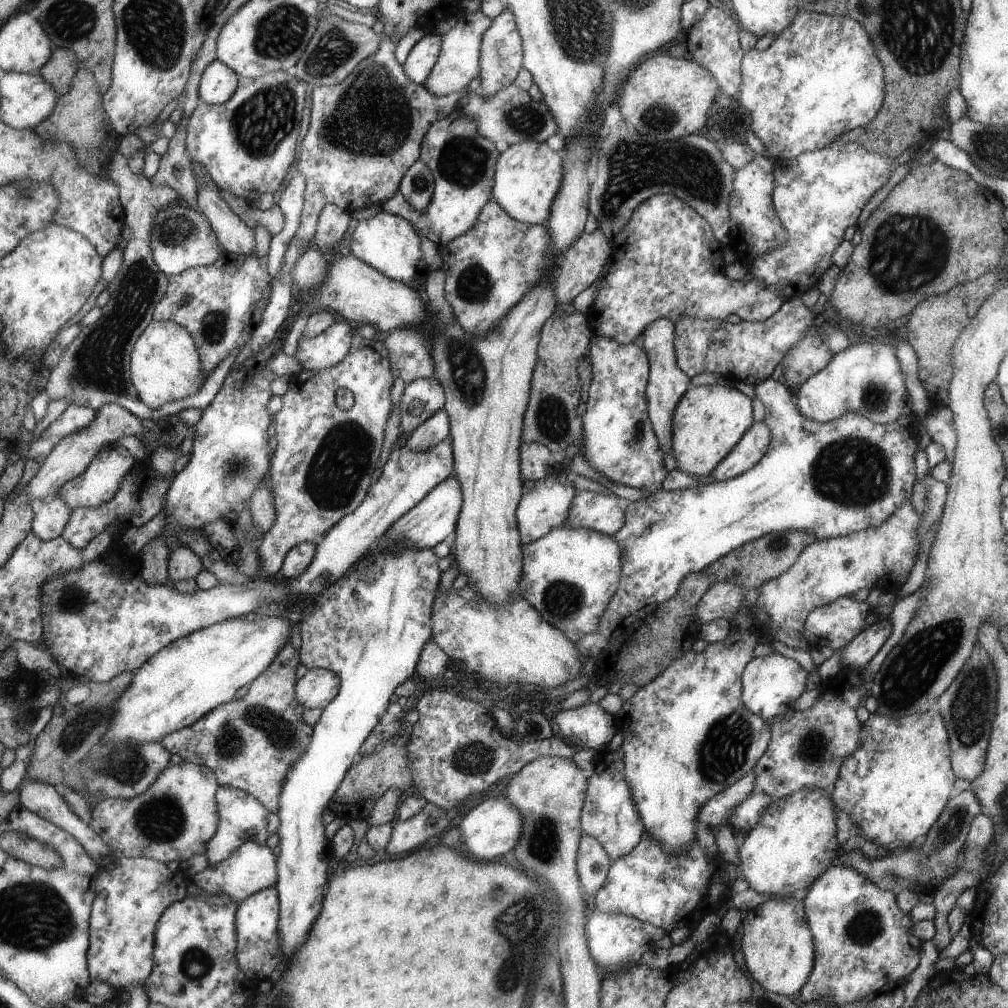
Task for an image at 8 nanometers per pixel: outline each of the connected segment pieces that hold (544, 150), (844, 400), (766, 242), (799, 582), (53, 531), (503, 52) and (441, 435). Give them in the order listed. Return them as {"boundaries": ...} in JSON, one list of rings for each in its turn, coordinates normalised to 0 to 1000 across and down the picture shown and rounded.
{"boundaries":[[[[520,140],[496,151],[491,166],[491,184],[488,198],[495,201],[514,220],[540,223],[547,214],[553,192],[557,190],[562,171],[557,151],[551,150],[542,140]]],[[[856,336],[845,340],[813,369],[807,371],[789,389],[788,396],[796,415],[818,420],[848,409],[872,422],[891,418],[894,414],[907,411],[899,374],[885,343]]],[[[750,153],[746,161],[729,169],[729,181],[723,196],[727,228],[722,247],[728,256],[735,258],[743,266],[749,255],[764,251],[783,238],[783,230],[776,222],[767,200],[767,188],[770,185],[768,168],[770,165],[767,159]]],[[[899,497],[873,522],[802,540],[784,564],[753,582],[752,594],[745,603],[747,614],[762,611],[762,624],[794,628],[808,604],[835,592],[847,592],[850,585],[874,583],[891,588],[911,554],[914,519],[915,511],[909,502]]],[[[56,490],[46,495],[41,506],[35,510],[32,528],[46,538],[54,536],[61,532],[71,512],[72,504]]],[[[502,7],[496,15],[489,18],[489,24],[480,34],[480,42],[477,44],[477,78],[475,89],[472,90],[477,96],[489,96],[496,88],[510,82],[517,69],[520,67],[520,42],[510,13]]],[[[440,407],[431,410],[425,417],[414,423],[406,431],[403,442],[411,448],[431,444],[448,430],[448,420]]]]}

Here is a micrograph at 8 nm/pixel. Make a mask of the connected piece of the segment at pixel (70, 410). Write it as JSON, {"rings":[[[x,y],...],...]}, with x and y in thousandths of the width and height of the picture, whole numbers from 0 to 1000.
{"rings":[[[71,400],[49,424],[41,431],[41,435],[50,436],[56,440],[69,430],[85,425],[94,414],[95,408],[89,404]]]}

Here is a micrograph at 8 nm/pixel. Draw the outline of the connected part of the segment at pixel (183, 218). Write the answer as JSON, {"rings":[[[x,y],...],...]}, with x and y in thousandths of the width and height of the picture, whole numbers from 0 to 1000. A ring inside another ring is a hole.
{"rings":[[[182,201],[165,205],[156,212],[151,237],[153,258],[165,274],[175,274],[195,264],[211,263],[220,253],[226,251],[210,228],[205,214]]]}

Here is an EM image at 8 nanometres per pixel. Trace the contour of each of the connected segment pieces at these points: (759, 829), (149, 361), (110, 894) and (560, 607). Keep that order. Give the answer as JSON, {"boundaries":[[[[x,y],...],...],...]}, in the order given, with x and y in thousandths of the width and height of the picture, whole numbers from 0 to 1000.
{"boundaries":[[[[800,781],[767,794],[755,813],[741,825],[731,849],[744,880],[753,886],[778,890],[804,880],[809,871],[831,855],[834,847],[825,789]]],[[[155,318],[137,334],[130,351],[132,382],[140,398],[150,406],[159,406],[171,398],[198,390],[207,371],[203,370],[191,332],[173,318]]],[[[145,850],[111,851],[100,859],[93,873],[96,891],[91,899],[89,911],[87,959],[88,970],[113,979],[120,985],[129,979],[143,978],[153,958],[152,940],[154,936],[155,916],[163,903],[172,895],[181,893],[189,883],[186,870],[180,863],[170,865],[167,858]]],[[[556,522],[547,526],[541,533],[518,542],[520,562],[516,588],[541,614],[557,625],[570,639],[582,629],[594,624],[594,616],[604,603],[615,583],[619,550],[616,540],[608,531],[594,529],[582,524]]]]}

